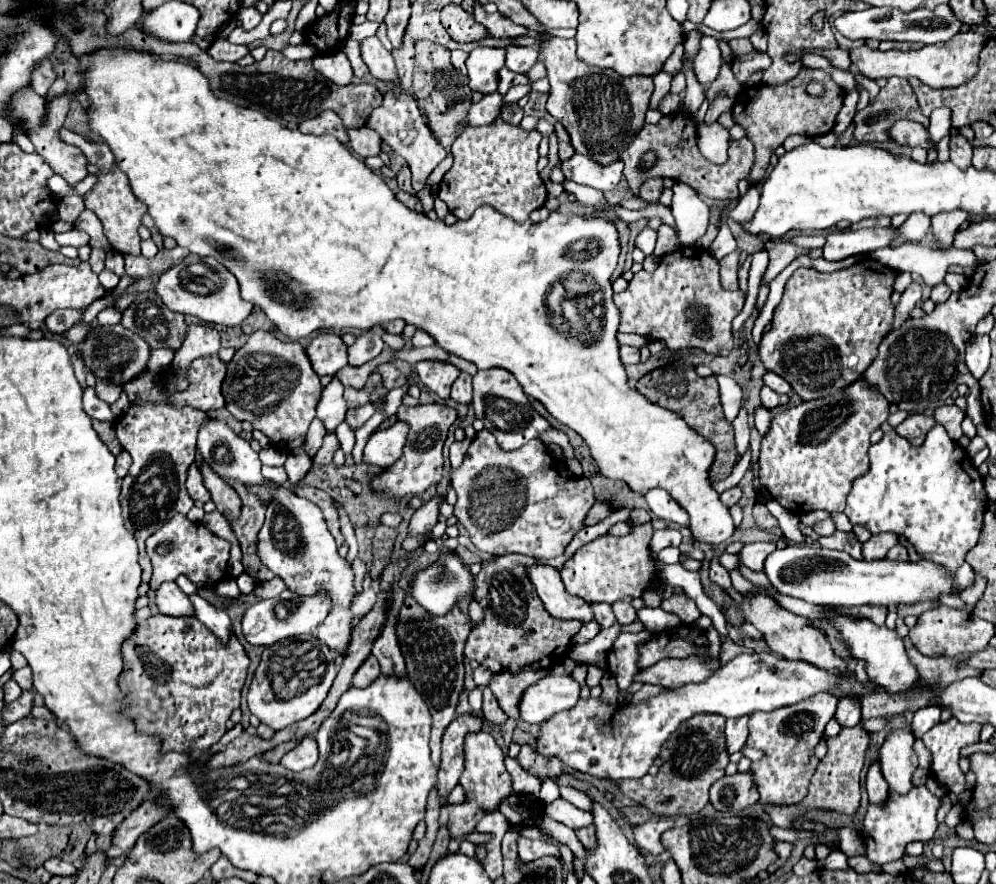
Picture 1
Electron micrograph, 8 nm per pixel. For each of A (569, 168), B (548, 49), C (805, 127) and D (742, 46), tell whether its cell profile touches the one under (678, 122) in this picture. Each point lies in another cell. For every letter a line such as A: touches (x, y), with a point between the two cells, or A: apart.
A: touches (623, 168)
B: touches (631, 142)
C: touches (753, 154)
D: apart

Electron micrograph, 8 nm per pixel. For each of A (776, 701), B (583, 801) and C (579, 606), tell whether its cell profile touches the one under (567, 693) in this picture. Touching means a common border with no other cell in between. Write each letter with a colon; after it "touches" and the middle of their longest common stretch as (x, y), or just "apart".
A: touches (561, 711)
B: apart
C: apart

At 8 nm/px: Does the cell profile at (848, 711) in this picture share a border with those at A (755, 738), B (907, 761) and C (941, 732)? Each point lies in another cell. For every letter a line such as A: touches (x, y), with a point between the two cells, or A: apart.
A: touches (836, 708)
B: apart
C: apart

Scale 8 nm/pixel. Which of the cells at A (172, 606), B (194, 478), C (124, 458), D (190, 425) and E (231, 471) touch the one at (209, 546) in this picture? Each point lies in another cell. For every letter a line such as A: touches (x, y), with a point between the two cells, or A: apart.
A: touches (164, 581)
B: apart
C: apart
D: touches (150, 535)
E: apart

